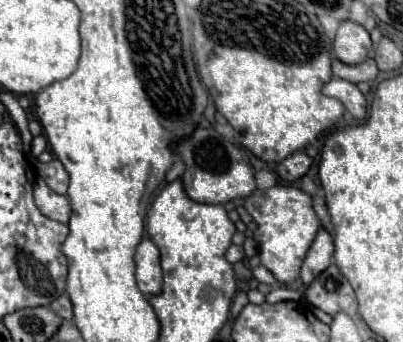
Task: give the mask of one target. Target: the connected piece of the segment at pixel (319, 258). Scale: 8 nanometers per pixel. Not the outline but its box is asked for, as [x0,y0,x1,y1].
[301,226,333,284]

